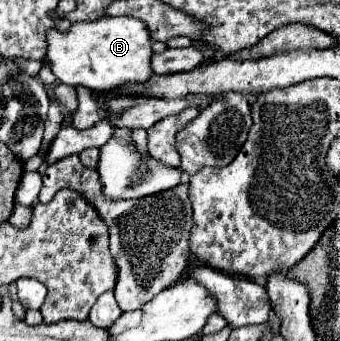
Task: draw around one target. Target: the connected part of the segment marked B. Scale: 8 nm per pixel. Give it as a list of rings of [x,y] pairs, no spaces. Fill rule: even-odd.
[[[105,16],[95,22],[75,22],[67,34],[51,30],[47,34],[47,56],[53,74],[69,86],[85,86],[93,92],[107,92],[121,86],[147,82],[151,72],[151,36],[145,22],[137,18]]]

